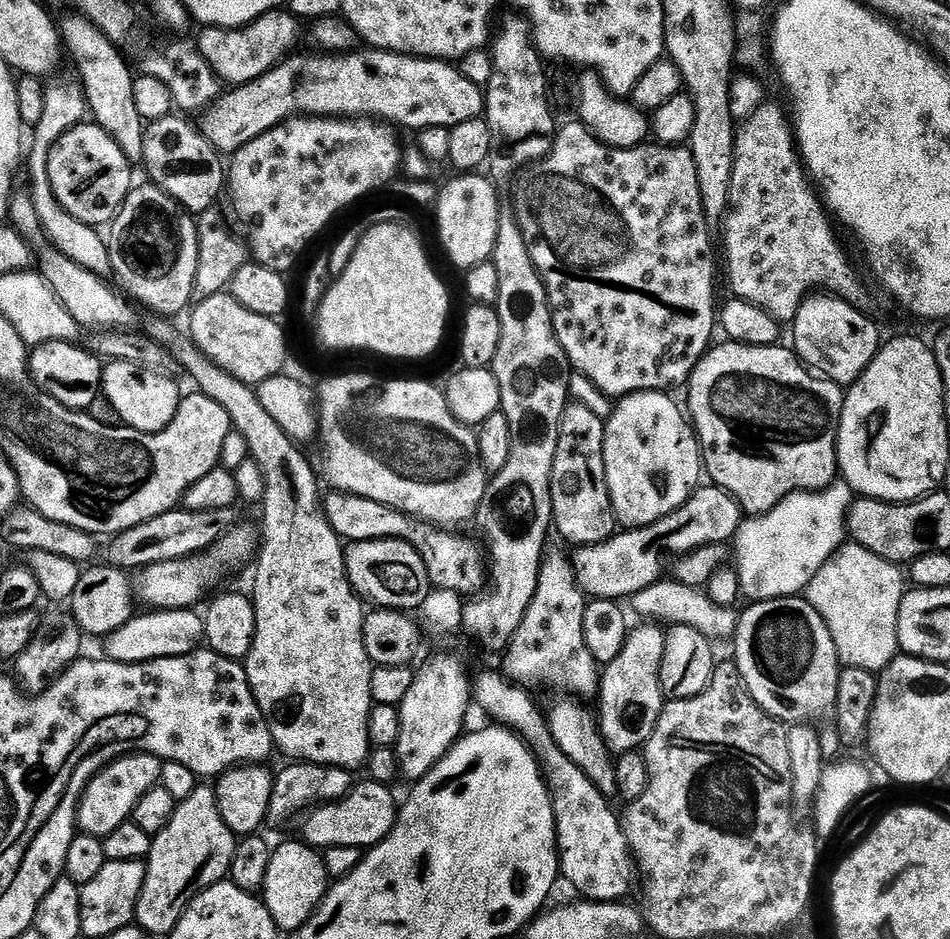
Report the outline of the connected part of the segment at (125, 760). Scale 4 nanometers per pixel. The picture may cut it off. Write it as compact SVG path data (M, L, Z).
M147 754L122 756L93 776L80 795L80 805L76 807L79 831L103 838L110 834L110 830L118 830L118 826L125 824L138 806L138 798L142 798L146 790L159 785L161 763L160 757Z

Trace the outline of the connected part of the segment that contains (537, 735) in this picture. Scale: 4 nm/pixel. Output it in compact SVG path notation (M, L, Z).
M499 671L496 672L484 672L478 678L475 677L473 686L472 686L472 696L475 702L494 720L497 725L506 727L511 731L518 733L521 740L524 741L525 744L528 745L528 748L531 750L532 755L535 757L537 761L540 763L541 776L544 779L544 784L548 788L548 792L551 795L552 808L555 811L556 816L556 837L557 837L557 851L560 857L560 871L562 873L563 879L568 879L570 883L573 884L574 887L577 888L578 891L584 895L584 898L587 898L592 902L620 902L620 899L623 898L624 895L627 894L631 888L634 888L634 880L632 884L632 876L634 877L634 861L632 859L632 854L628 850L628 843L626 842L626 838L624 837L624 829L622 827L622 820L619 815L616 816L612 813L612 808L610 805L609 797L603 796L601 792L598 790L596 786L588 778L585 776L585 772L581 770L581 768L576 764L570 762L568 756L562 753L562 748L558 746L557 740L553 736L553 732L551 729L551 725L549 724L547 715L542 714L541 710L538 708L537 704L532 700L531 696L533 696L527 689L521 688L519 685L513 684L507 677L504 676L503 673Z

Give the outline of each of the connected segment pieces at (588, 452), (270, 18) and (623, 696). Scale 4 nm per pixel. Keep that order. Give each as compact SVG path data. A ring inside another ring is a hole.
M569 403L562 414L552 471L552 523L572 546L609 540L618 528L606 482L604 425L602 416L584 404Z
M287 10L262 14L254 23L242 28L201 27L198 55L208 64L217 81L228 86L249 84L258 73L270 70L293 47L296 38L297 17Z
M644 622L641 628L633 627L628 640L609 664L603 665L600 677L600 716L598 727L608 751L616 756L643 749L662 714L666 697L660 685L660 666L664 649L665 629Z

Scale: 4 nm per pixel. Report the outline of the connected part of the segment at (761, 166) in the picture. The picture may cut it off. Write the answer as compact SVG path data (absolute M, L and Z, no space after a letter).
M762 103L739 125L727 220L724 252L728 255L728 284L733 297L747 300L779 322L791 322L800 305L817 290L850 304L859 304L860 284L856 284L856 276L852 276L852 268L848 268L848 252L843 249L837 225L798 151L793 121L790 116L788 120L780 104Z

